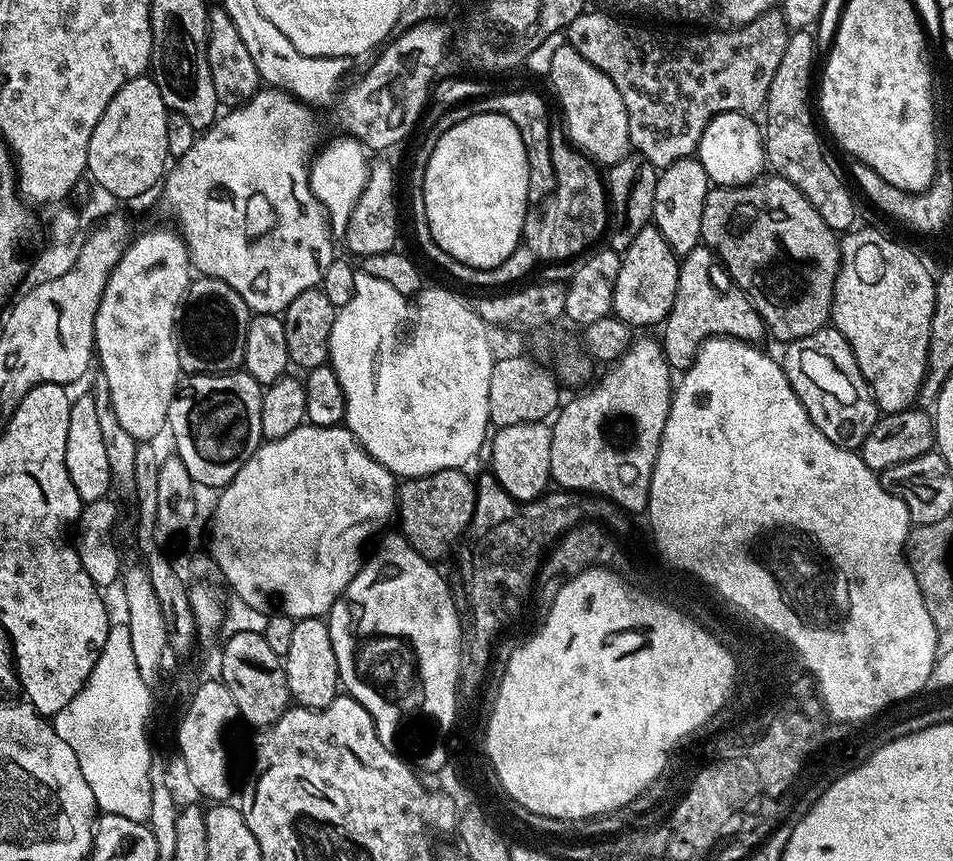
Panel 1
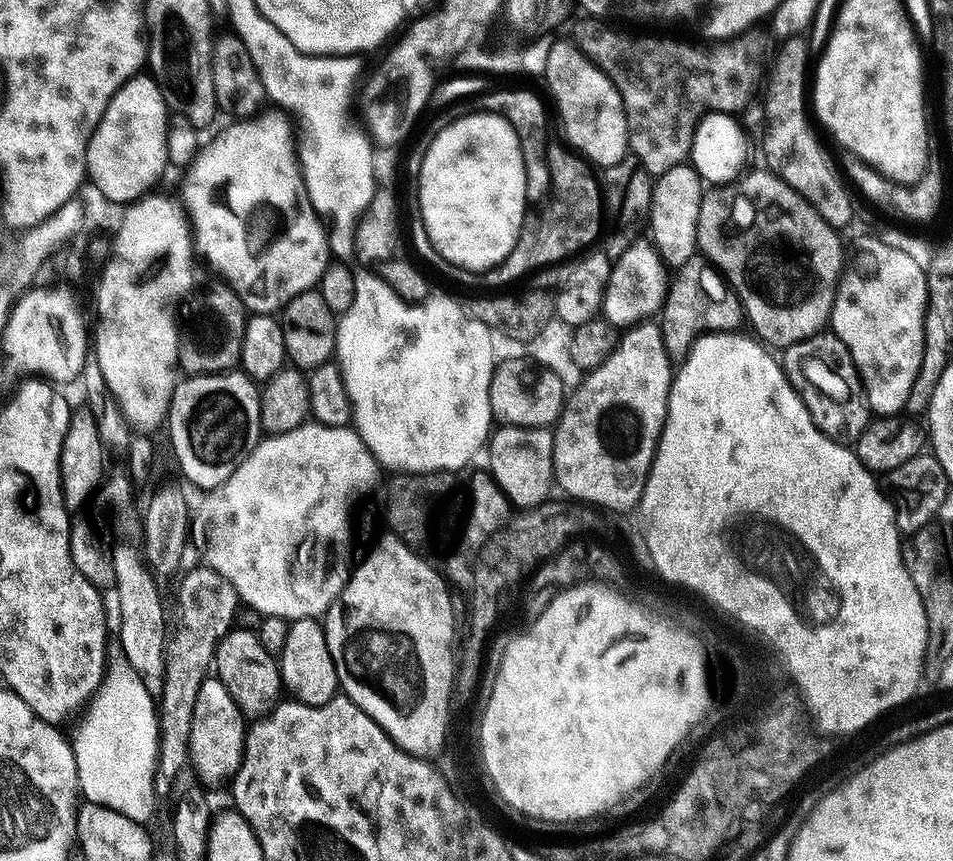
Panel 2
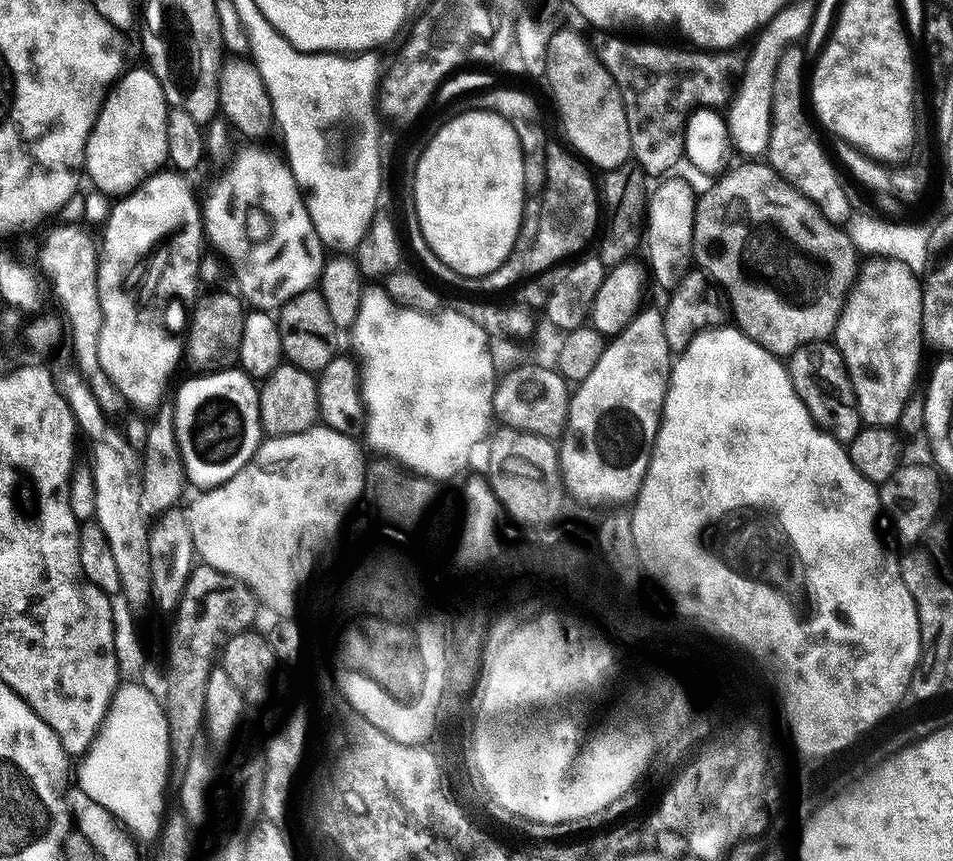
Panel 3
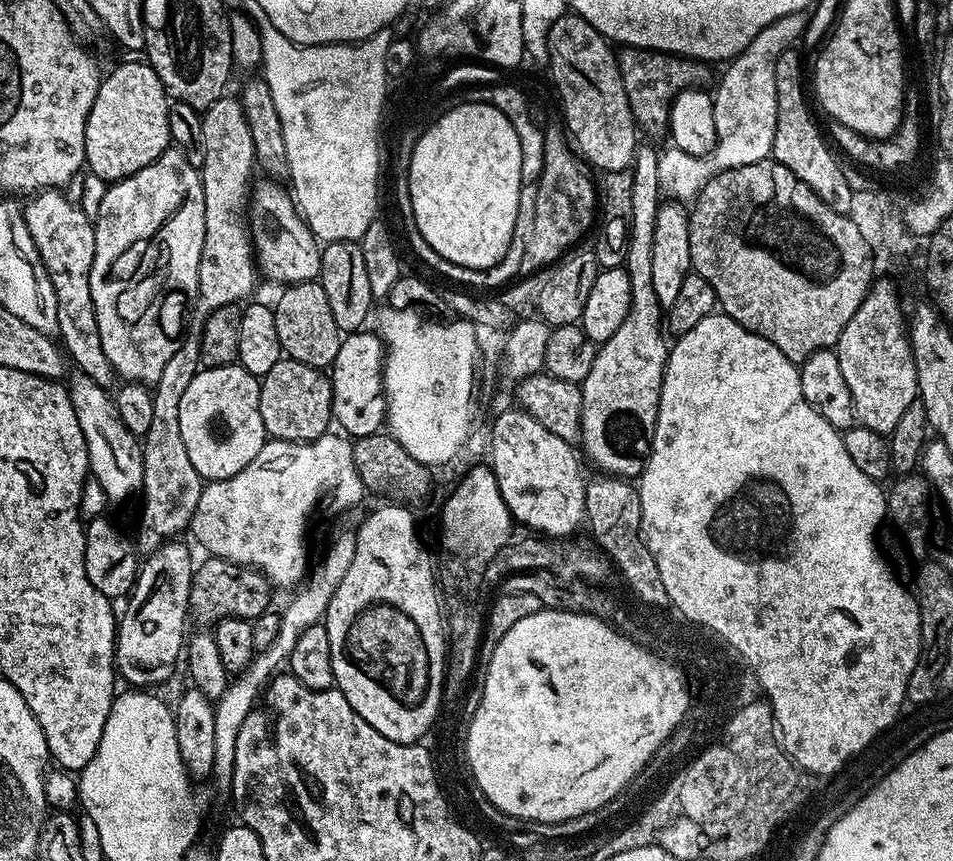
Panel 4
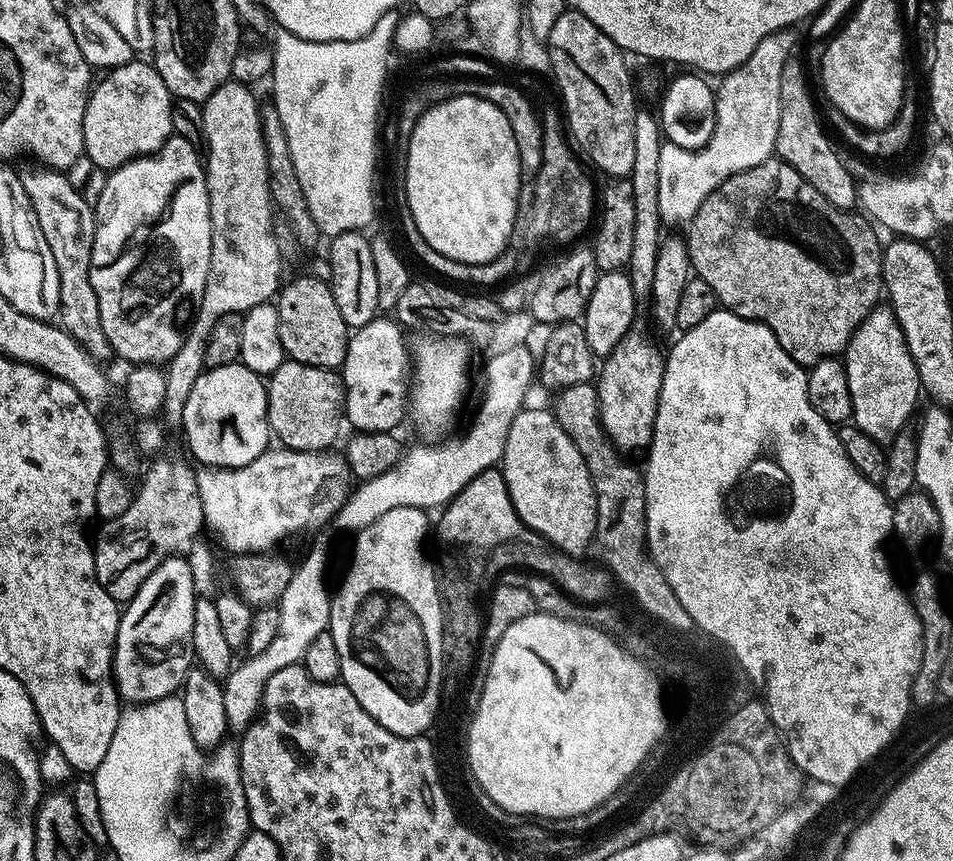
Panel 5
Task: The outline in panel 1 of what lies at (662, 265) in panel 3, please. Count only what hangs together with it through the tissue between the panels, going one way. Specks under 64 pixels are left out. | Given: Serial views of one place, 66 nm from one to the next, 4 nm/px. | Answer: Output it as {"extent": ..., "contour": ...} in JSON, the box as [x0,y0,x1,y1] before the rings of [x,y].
{"extent":[652,156,710,258],"contour":[[[692,156],[674,162],[656,177],[652,220],[677,257],[683,258],[701,243],[702,206],[706,202],[709,187],[710,181],[702,162]]]}

